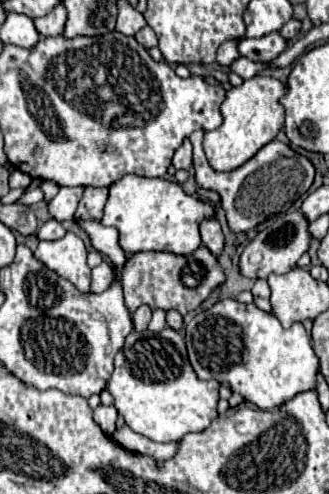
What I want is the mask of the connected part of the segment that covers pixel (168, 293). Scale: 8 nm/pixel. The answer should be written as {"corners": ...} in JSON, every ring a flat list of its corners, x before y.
{"corners":[[198,247,198,251,190,255,174,255,166,251,134,253,126,259,122,273,124,303,130,313,134,313,140,305,148,305,150,309,176,309,178,313,186,315,194,311,216,287,220,287,224,279,226,277,218,259,206,251,206,247]]}

